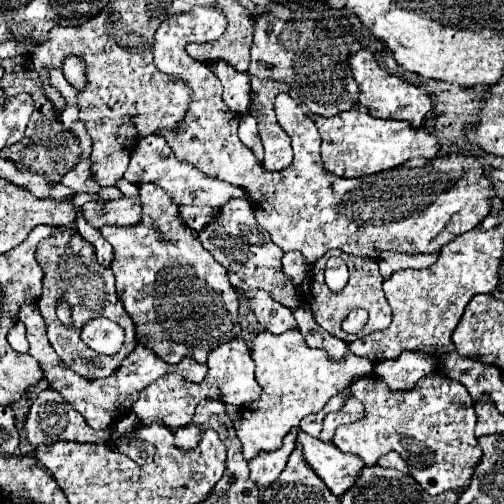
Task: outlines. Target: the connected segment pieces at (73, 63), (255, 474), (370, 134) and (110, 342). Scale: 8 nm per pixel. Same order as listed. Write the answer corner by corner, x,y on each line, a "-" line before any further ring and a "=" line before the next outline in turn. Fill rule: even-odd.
66,55
64,61
62,61
62,71
64,71
64,77
66,81
76,87
78,91
86,89
86,63
76,57
76,55
=
294,427
286,437
284,443
278,451
272,453
264,453
258,455
256,459
252,459
250,463
250,479
258,485
258,487
268,487
270,483
276,481
276,477
282,473
282,469
286,467
286,459
292,453
292,449
296,447
296,437
298,437
298,427
=
356,107
356,111
346,111
336,117
314,118
321,137
321,157
324,167
338,177
362,177
374,175
386,169
394,169
408,159
436,157
440,143
424,127
412,127
408,121
384,121
368,113
366,107
=
96,317
82,327
80,337
96,353
116,355
124,341
124,329
106,317

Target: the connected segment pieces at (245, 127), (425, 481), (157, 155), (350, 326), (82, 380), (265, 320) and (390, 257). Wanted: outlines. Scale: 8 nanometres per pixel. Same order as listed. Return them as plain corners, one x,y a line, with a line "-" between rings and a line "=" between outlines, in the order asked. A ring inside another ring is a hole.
252,115
240,116
238,137
256,155
262,155
262,141
260,141
260,135
258,135
258,123
256,123
256,119
=
428,375
428,379
420,379
416,391
392,393
380,377
368,377
352,383
352,395
364,403
366,415
360,423
336,429
334,443
340,451
358,455
366,465
374,465
384,451
396,451
408,463
410,475
430,495
470,483
472,469
482,459
482,449
474,435
474,401
462,383
=
148,135
146,139
138,141
136,151
132,151
130,165
124,173
124,179
128,179
134,185
140,183
156,183
158,187
164,187
168,195
172,195
176,205
210,205
210,207
224,207
230,199
248,199
248,193
242,187
228,185
220,179
208,177
196,167
190,167
190,163
182,163
174,151
168,147
168,143
156,135
=
355,309
344,319
342,329
350,335
360,333
368,321
368,312
365,309
-
352,319
352,321
350,321
=
34,303
20,307
18,319
26,325
26,337
30,341
28,355
32,355
40,363
40,367
44,371
44,379
48,381
50,389
58,391
68,403
72,403
72,407
76,407
76,411
94,429
106,429
112,423
116,423
116,419
122,419
132,409
132,405
136,403
140,391
144,387
148,387
150,383
154,383
164,373
174,373
176,371
190,383
200,383
206,377
206,369
208,369
206,365
196,363
194,359
184,359
184,363
172,367
172,365
164,363
150,347
146,347
144,343
138,343
134,347
134,351
122,361
122,365
110,377
106,377
106,379
86,379
86,377
74,373
70,367
66,367
62,363
62,359
56,355
56,351
52,349
52,345
48,343
48,337
46,337
46,323
44,323
44,319
42,319
42,315
40,315
40,311
=
256,291
256,297
248,299
248,307
258,317
258,321
264,325
264,329
268,329
270,333
280,335
284,331
296,329
296,319
294,319
292,311
282,307
280,303
276,303
264,291
=
384,253
380,255
380,273
388,279
400,269
426,269
436,263
438,253

